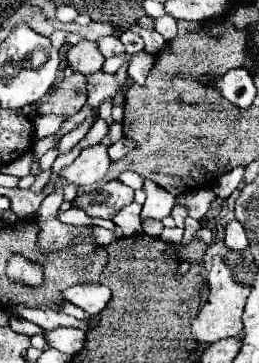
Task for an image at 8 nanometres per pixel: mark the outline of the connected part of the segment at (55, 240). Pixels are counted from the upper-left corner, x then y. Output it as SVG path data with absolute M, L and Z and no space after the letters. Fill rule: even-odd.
M54 192L52 196L46 196L36 212L36 222L40 226L40 234L38 234L40 252L66 250L72 244L80 242L82 238L94 238L102 246L116 242L112 230L98 228L98 226L94 228L70 226L60 222L56 216L58 216L58 206L62 204L62 198L64 198L64 192Z

